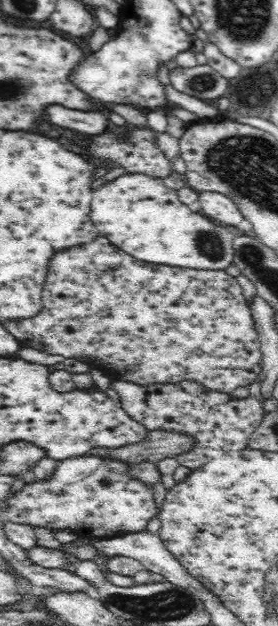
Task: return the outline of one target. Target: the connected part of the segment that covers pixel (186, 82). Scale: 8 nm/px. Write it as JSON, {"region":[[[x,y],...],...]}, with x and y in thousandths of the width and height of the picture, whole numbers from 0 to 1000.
{"region":[[[748,102],[694,109],[637,104],[612,112],[612,134],[647,149],[741,161],[791,158],[817,147],[824,129]]]}

